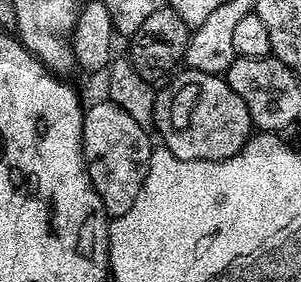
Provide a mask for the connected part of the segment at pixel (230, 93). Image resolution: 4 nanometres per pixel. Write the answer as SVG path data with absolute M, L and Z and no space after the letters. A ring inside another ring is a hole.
M182 69L162 86L157 88L154 97L153 126L158 127L161 146L171 151L175 159L231 159L233 155L240 154L242 147L252 138L248 105L240 101L236 89L232 89L222 75Z

